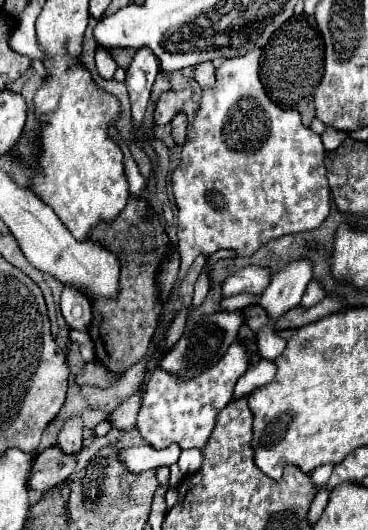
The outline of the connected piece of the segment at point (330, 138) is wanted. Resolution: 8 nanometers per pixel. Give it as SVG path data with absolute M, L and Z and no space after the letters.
M326 127L326 131L322 133L322 143L324 143L324 149L326 151L336 149L344 139L346 139L346 135L340 133L338 129L332 129L332 127Z

